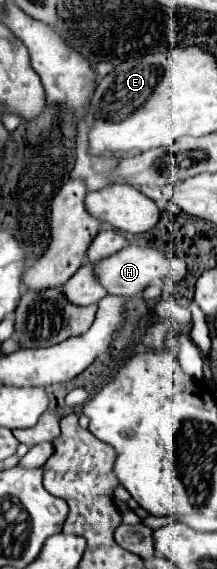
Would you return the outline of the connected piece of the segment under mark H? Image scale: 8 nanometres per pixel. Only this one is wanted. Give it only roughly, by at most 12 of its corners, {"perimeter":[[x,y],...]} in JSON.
{"perimeter":[[130,245],[96,263],[110,295],[134,297],[160,279],[184,281],[188,265]]}

